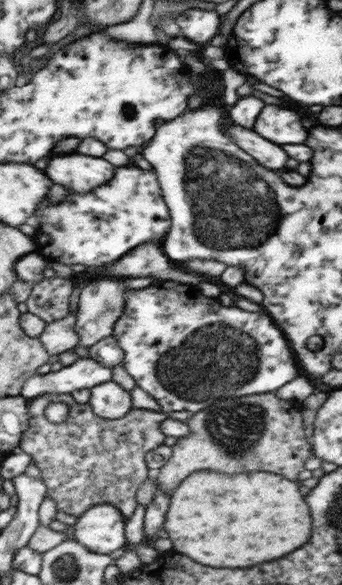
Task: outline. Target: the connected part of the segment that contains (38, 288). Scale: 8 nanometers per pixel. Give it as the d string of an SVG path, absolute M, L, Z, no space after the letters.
M55 276L42 279L34 284L30 296L25 300L26 312L39 317L44 323L63 318L68 313L68 299L72 287L73 284L69 279L61 279Z

